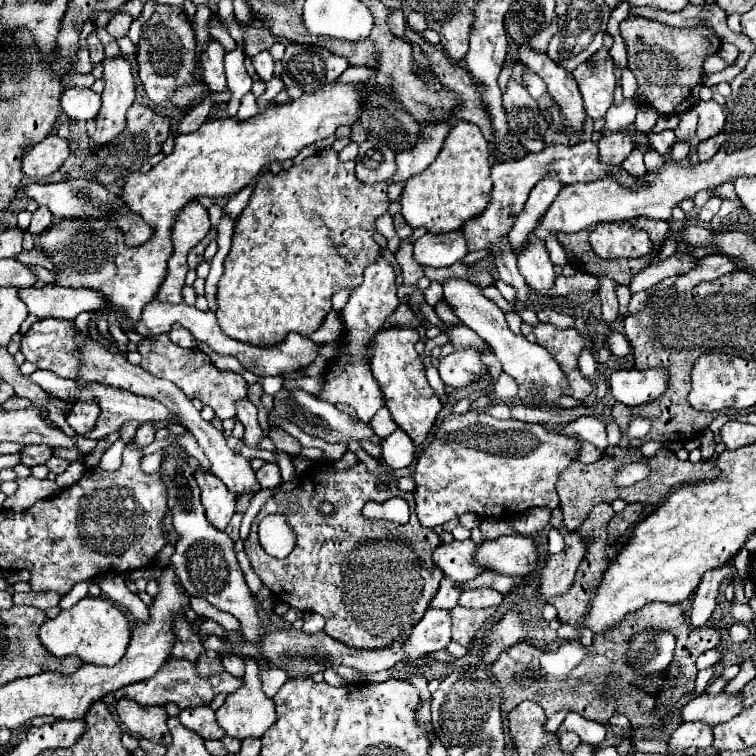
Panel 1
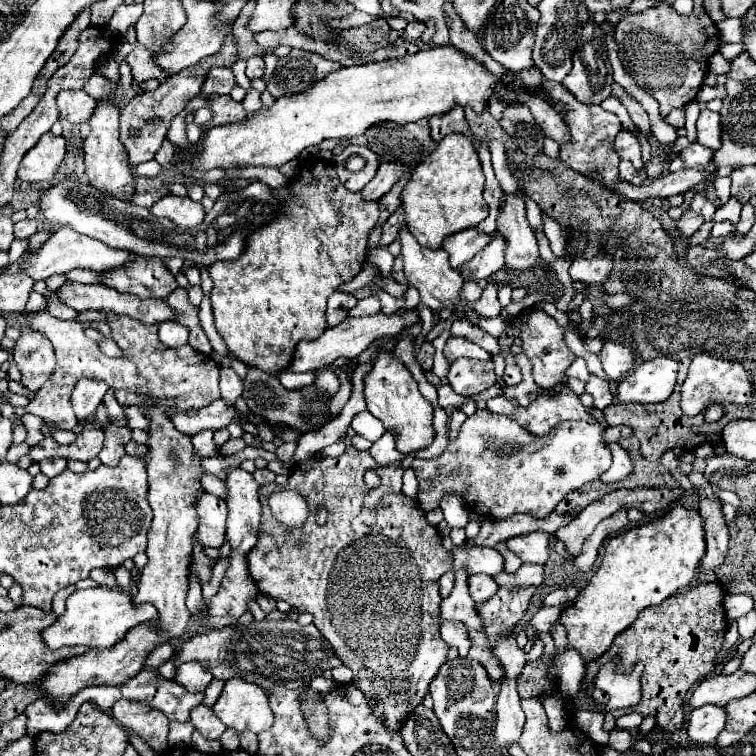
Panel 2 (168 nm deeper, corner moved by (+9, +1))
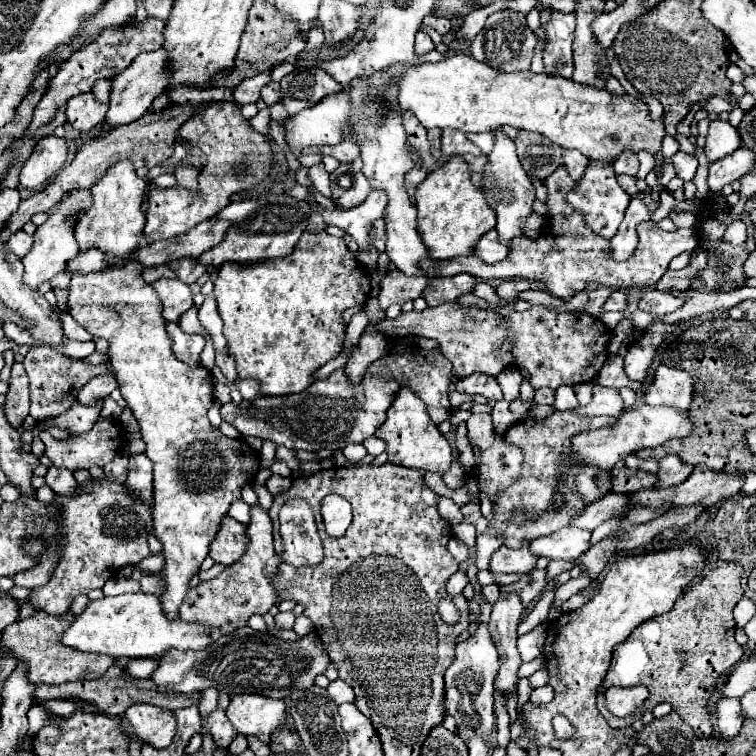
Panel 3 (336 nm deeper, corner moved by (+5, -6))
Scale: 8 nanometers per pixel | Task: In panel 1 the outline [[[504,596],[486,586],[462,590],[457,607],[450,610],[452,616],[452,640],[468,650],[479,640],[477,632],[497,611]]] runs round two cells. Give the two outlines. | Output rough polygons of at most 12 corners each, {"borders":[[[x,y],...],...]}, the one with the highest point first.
{"borders":[[[482,586],[462,590],[458,604],[484,609],[498,606],[504,596]],[[498,606],[450,610],[452,640],[473,649]]]}

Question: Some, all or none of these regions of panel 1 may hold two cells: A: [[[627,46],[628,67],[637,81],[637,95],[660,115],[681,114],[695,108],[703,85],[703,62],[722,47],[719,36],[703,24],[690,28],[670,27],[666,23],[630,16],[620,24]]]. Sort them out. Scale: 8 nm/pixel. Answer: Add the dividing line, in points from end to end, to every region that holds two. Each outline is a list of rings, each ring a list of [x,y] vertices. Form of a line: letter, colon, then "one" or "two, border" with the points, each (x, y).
A: one

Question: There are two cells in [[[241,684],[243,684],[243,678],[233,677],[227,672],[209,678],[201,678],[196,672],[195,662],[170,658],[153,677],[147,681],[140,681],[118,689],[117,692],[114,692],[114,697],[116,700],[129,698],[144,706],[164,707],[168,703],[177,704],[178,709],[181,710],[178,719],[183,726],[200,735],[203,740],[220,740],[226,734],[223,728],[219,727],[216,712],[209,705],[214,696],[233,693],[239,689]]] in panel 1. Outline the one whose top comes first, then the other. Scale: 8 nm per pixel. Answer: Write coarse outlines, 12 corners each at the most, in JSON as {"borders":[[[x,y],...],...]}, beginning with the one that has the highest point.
{"borders":[[[168,659],[147,679],[114,692],[139,705],[209,706],[243,678],[201,678],[195,662]],[[209,706],[183,709],[178,719],[203,740],[226,735]]]}

